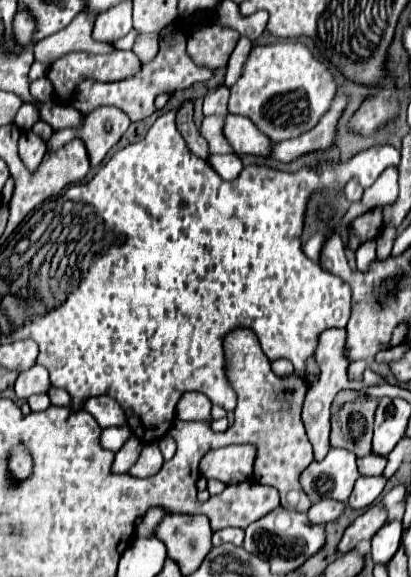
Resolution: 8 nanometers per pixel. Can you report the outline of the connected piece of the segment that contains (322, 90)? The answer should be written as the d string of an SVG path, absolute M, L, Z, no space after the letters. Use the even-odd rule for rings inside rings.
M303 43L253 47L243 65L241 77L231 87L229 113L255 119L255 125L271 141L285 141L311 131L329 111L335 91L333 75Z

